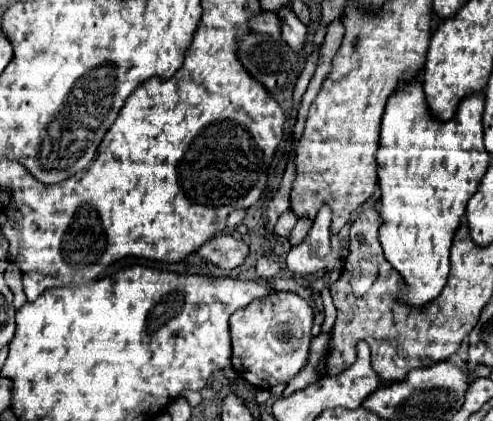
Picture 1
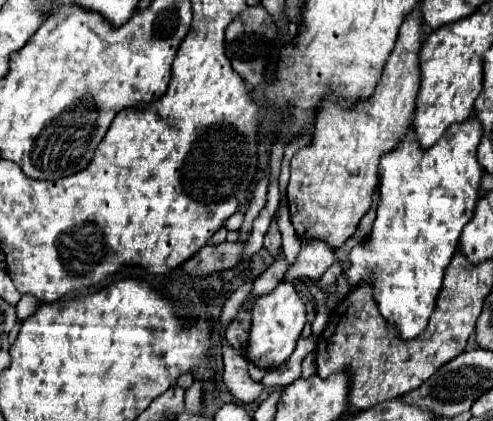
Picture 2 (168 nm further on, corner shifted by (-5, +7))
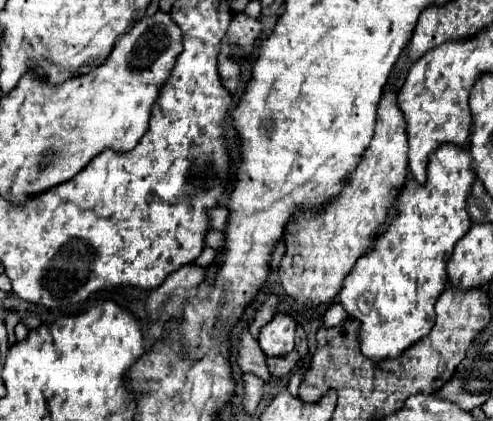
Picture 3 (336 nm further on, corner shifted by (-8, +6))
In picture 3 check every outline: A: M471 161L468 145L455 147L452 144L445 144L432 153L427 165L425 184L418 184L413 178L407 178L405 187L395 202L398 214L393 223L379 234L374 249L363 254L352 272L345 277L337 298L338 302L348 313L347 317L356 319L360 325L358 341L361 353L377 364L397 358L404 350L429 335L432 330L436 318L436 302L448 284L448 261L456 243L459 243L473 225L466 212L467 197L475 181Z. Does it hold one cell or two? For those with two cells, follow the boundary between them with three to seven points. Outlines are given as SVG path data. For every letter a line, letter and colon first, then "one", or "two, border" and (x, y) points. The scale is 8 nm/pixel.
A: one

